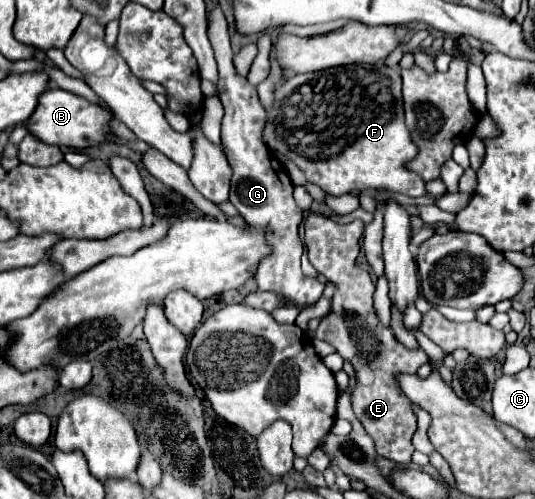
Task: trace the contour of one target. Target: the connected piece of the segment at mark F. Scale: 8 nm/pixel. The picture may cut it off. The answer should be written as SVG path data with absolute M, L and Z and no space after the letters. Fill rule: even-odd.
M385 61L373 65L353 63L287 77L275 89L273 107L267 111L263 141L267 147L291 159L305 173L307 181L319 185L329 195L345 195L353 189L387 189L409 197L429 195L421 175L407 169L407 163L417 157L419 147L413 143L405 125L401 73L399 69L385 65Z

